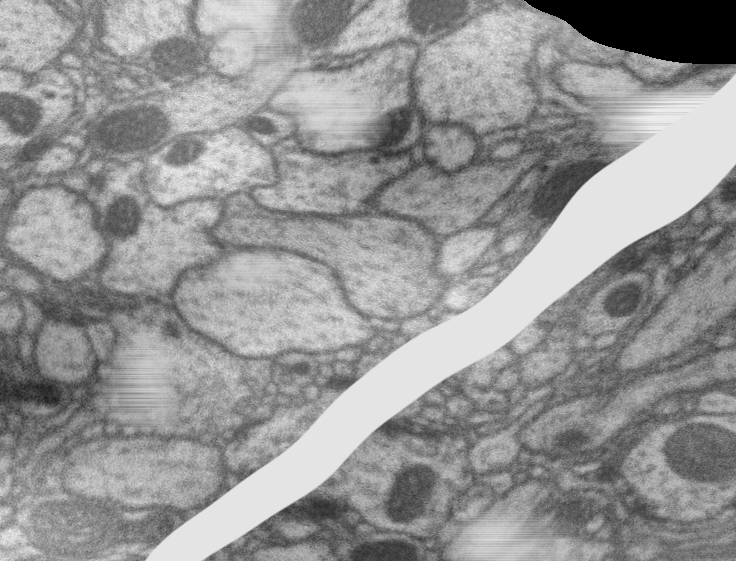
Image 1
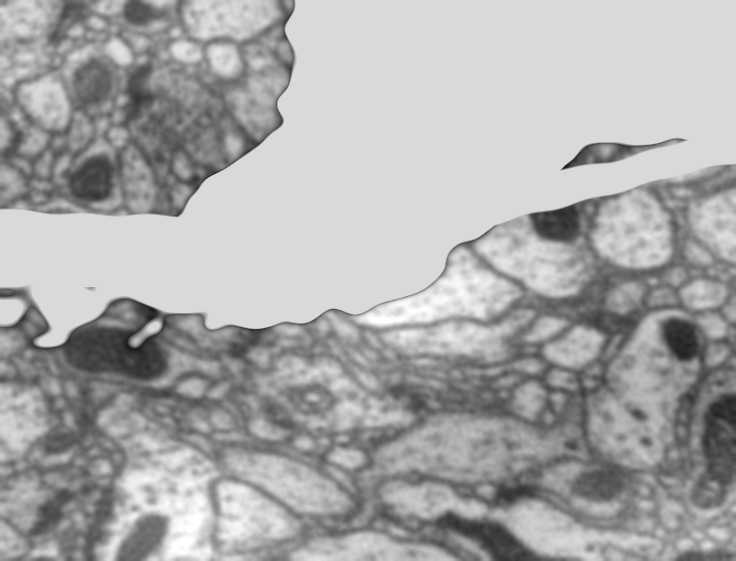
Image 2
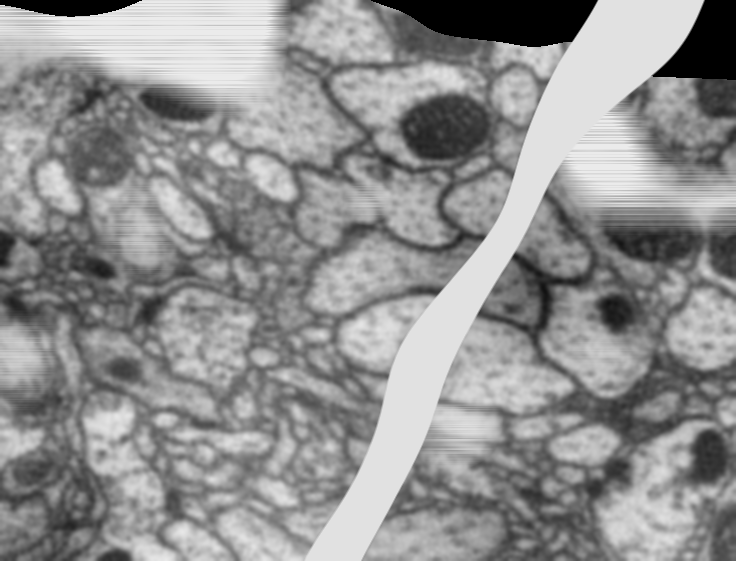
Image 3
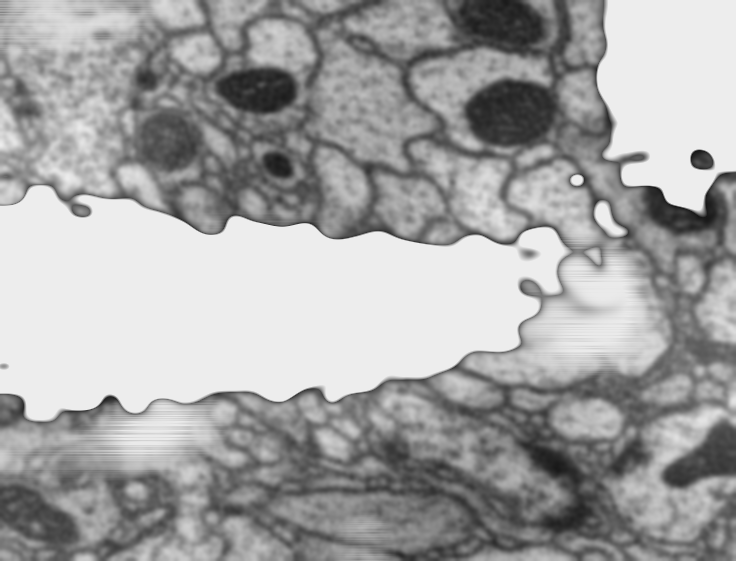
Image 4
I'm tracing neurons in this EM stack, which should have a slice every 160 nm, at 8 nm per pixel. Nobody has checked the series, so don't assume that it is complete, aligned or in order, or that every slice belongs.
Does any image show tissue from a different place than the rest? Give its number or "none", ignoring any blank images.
none

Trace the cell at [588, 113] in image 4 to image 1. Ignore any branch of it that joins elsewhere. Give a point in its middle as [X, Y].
[233, 56]

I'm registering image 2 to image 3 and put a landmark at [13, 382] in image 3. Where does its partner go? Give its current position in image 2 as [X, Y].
[8, 374]

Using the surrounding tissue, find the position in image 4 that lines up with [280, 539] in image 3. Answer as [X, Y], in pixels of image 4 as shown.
[340, 528]

